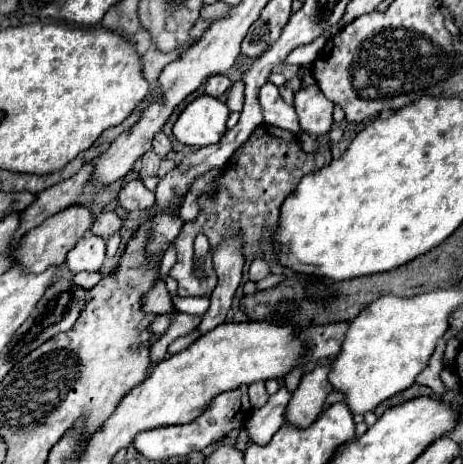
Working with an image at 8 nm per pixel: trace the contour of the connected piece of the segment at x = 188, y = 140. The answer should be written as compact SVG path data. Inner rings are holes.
M199 96L181 112L173 126L173 136L187 146L209 146L217 144L227 132L225 122L229 108L223 100L213 96Z

